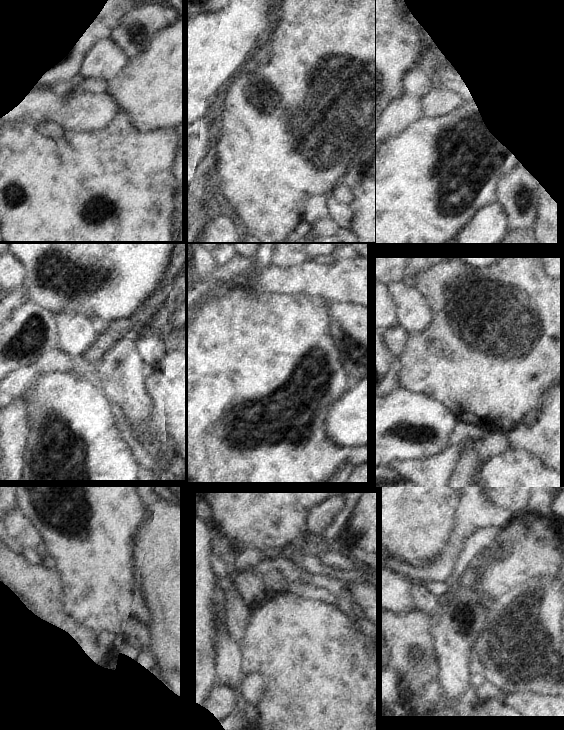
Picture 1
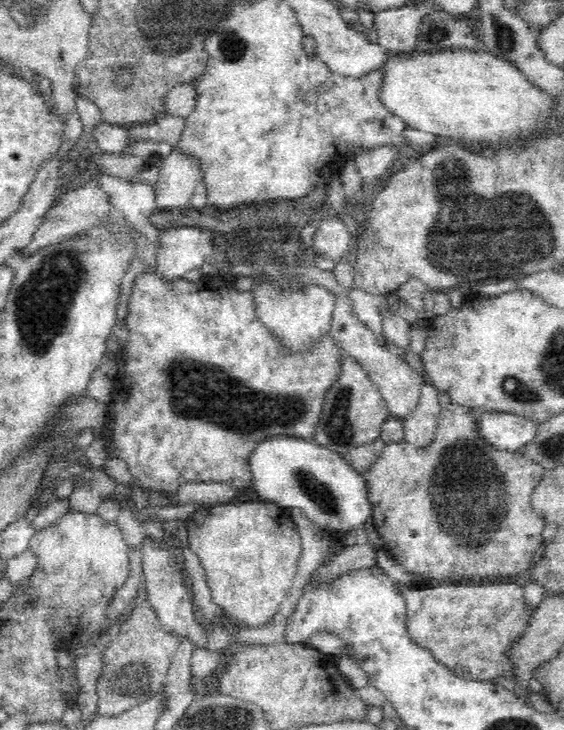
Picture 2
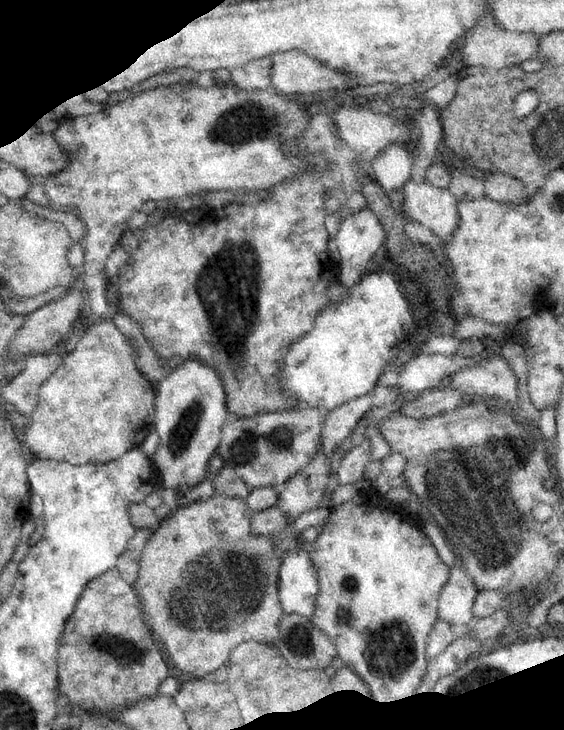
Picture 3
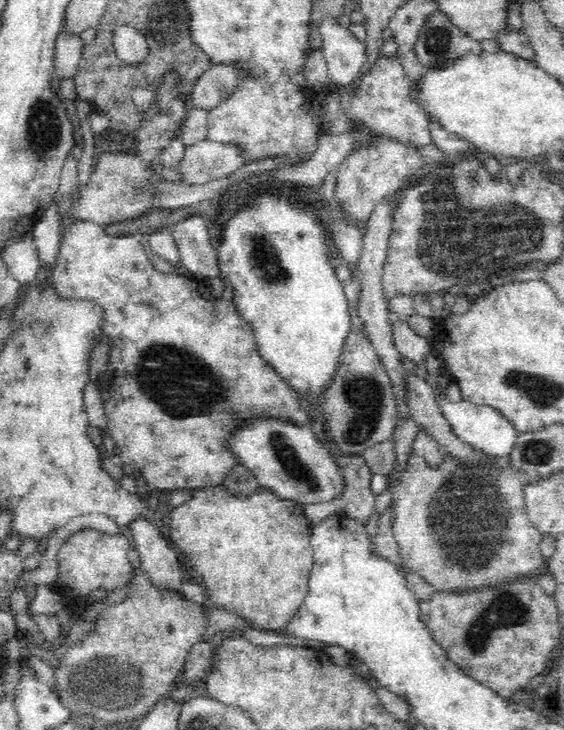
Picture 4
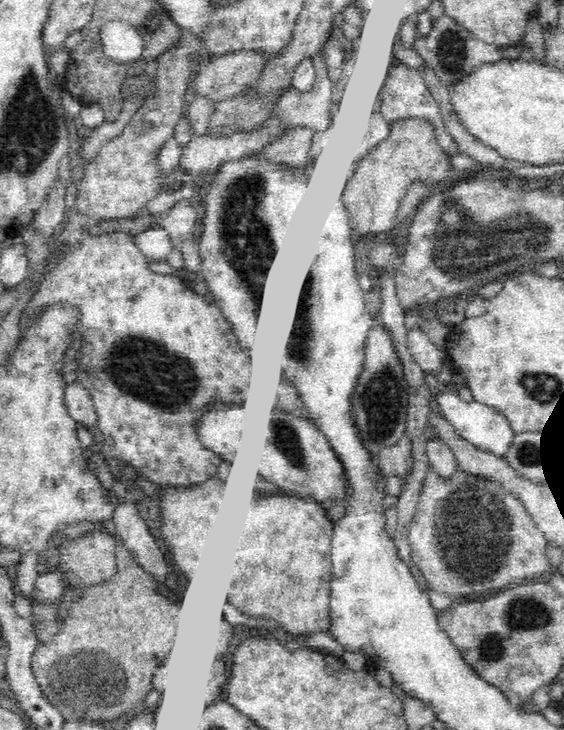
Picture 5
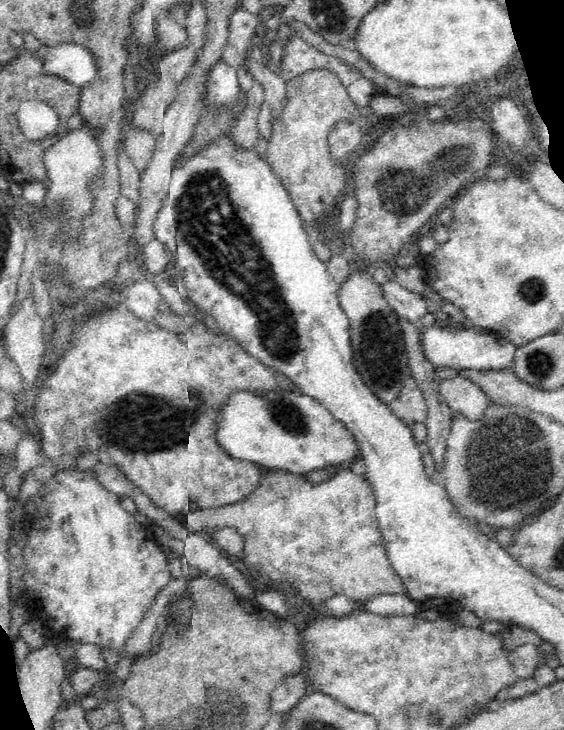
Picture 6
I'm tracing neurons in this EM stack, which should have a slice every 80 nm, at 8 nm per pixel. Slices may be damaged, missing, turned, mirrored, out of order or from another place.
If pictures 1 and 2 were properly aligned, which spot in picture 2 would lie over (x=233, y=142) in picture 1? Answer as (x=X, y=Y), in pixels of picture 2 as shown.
(x=402, y=183)

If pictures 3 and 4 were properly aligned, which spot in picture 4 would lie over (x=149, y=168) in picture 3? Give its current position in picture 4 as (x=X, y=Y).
(x=50, y=418)

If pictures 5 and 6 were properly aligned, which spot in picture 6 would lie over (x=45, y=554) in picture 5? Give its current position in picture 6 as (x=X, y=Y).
(x=130, y=629)

